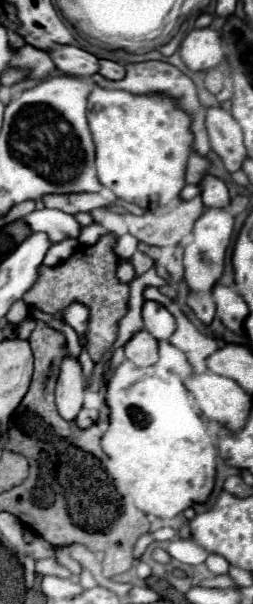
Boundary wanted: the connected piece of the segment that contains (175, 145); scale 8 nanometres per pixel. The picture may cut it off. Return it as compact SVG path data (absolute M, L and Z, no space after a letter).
M94 86L88 96L86 116L96 146L96 170L102 186L110 188L118 198L134 202L142 208L150 208L152 204L162 206L178 198L180 190L186 184L184 172L186 172L186 158L192 152L192 132L190 132L190 116L184 114L174 104L174 100L160 98L158 94L132 96L126 90L108 90Z

